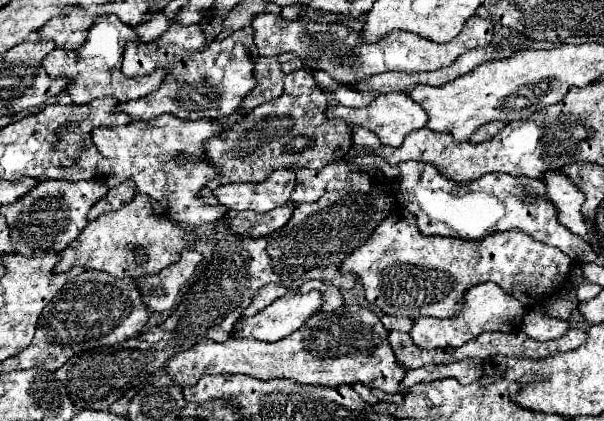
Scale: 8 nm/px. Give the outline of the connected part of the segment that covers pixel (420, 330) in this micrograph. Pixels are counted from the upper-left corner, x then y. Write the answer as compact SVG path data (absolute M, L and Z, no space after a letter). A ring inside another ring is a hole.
M485 282L471 286L463 294L463 308L453 318L429 318L421 316L415 320L413 328L409 330L409 338L419 348L441 348L441 346L461 346L483 332L511 333L521 330L524 307L513 296L503 292L495 282Z

